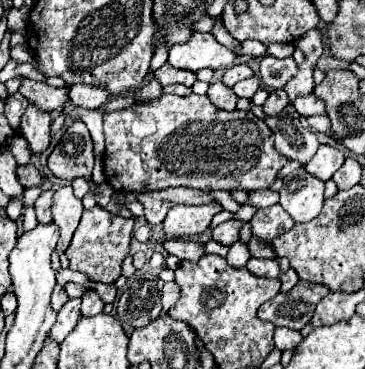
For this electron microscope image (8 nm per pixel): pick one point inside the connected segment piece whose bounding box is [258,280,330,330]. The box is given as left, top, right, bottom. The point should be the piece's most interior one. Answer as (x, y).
(293, 309)

